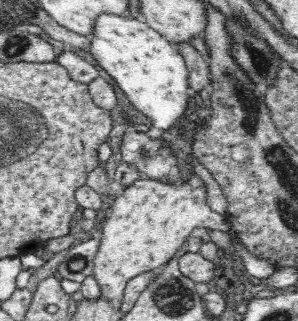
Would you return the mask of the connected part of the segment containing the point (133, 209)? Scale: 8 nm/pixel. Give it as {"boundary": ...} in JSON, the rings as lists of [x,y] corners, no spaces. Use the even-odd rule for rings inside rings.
{"boundary":[[[139,176],[130,185],[117,186],[110,202],[109,217],[100,227],[100,242],[94,257],[93,276],[103,298],[118,305],[127,282],[140,273],[166,265],[187,244],[193,230],[198,228],[231,232],[228,217],[215,213],[207,202],[205,182],[195,187],[189,179],[175,184]]]}

